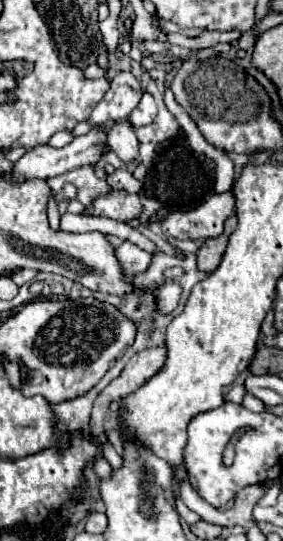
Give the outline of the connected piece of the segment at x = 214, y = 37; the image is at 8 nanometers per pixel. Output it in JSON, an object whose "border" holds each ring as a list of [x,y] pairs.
{"border":[[[202,31],[198,37],[184,37],[180,33],[170,33],[168,41],[186,49],[206,49],[222,41],[236,41],[242,33],[238,31]]]}

